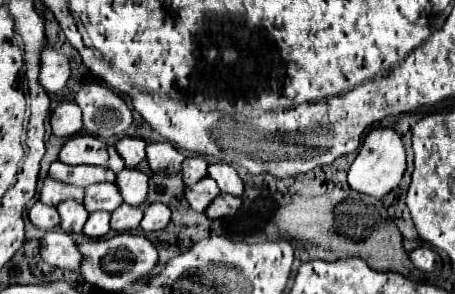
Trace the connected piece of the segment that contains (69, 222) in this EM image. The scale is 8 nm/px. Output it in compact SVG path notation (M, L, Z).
M63 201L57 205L57 211L61 215L61 229L67 233L81 233L83 225L87 223L89 211L83 209L77 201Z

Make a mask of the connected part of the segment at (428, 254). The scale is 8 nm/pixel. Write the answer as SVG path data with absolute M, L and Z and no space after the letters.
M421 245L421 247L417 247L417 249L413 249L409 253L409 259L413 261L413 265L417 269L421 269L421 271L433 271L433 263L439 261L439 255L431 247Z

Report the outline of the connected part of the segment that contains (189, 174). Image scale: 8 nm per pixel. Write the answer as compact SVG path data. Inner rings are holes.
M187 157L183 161L183 181L185 185L195 185L195 181L201 181L207 177L207 161L205 157Z

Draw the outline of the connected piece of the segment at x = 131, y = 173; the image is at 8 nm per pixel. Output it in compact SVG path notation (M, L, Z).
M123 169L117 175L117 185L121 189L121 195L125 203L143 207L147 193L149 193L149 177L139 169Z

